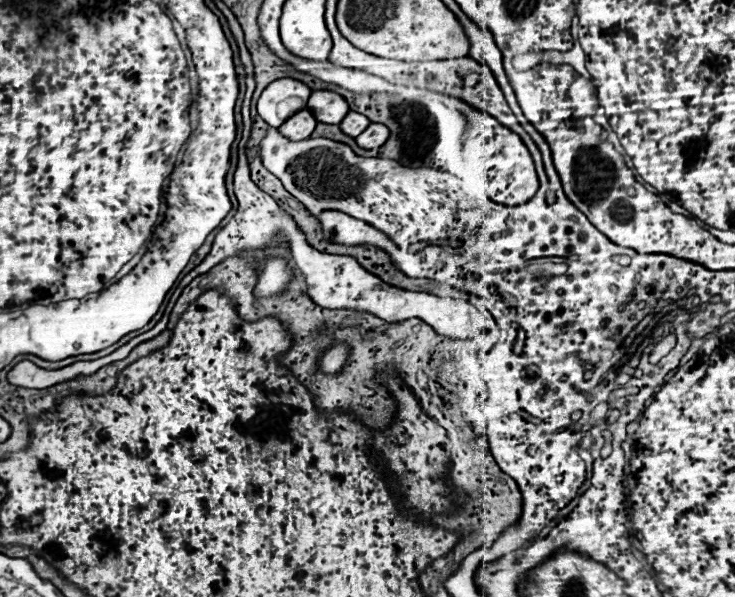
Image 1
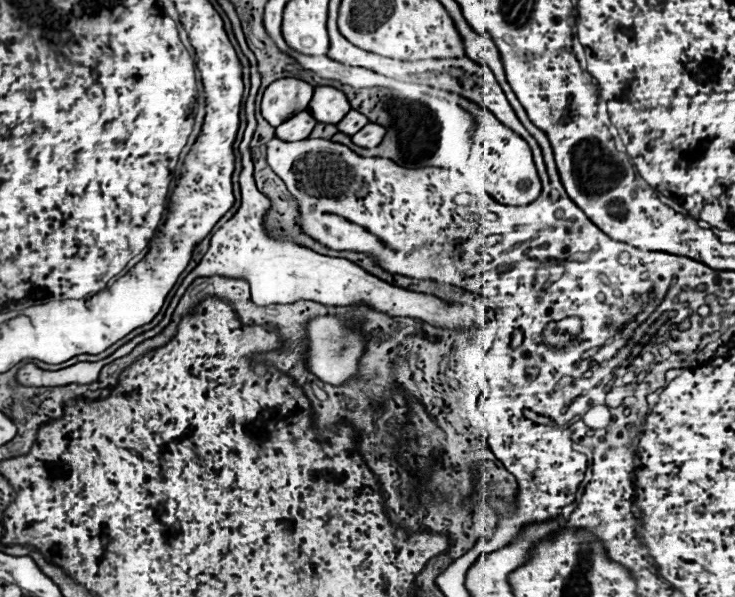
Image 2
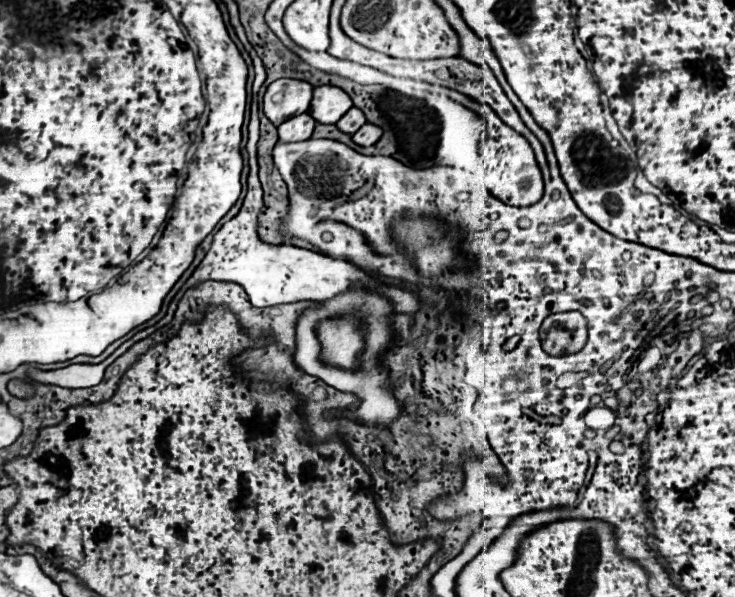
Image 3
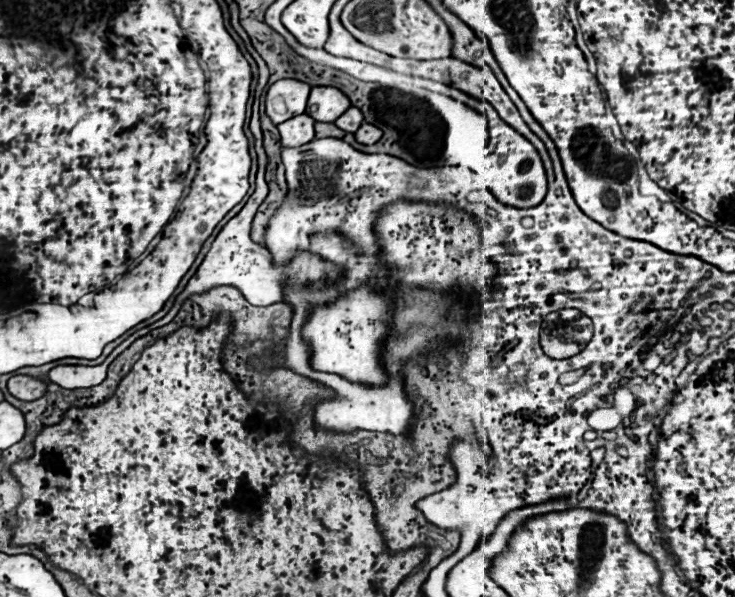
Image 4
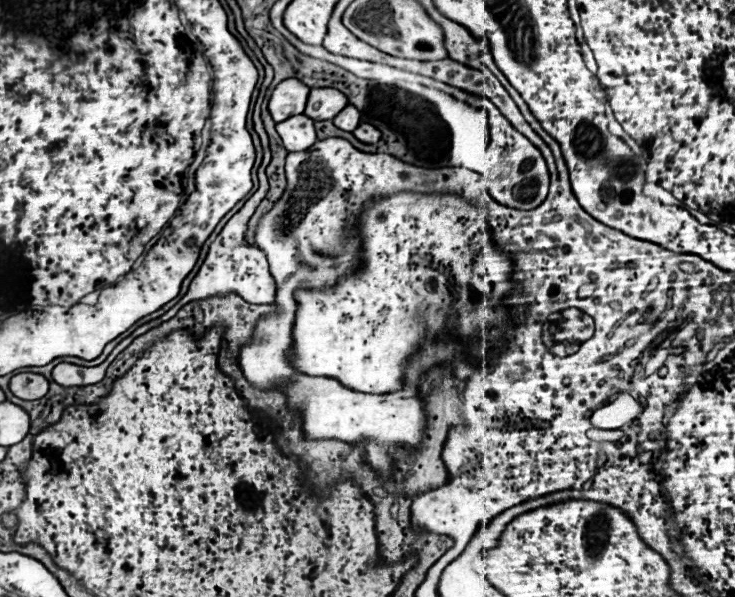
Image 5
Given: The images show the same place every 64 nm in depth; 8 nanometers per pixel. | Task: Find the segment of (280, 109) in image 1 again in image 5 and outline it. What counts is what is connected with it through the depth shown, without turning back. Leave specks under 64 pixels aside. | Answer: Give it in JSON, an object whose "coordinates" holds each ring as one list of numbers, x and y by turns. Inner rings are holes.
{"coordinates":[[300,80,280,82,268,104,268,110,274,118,274,122,282,122,290,116,302,114,306,100,308,100,308,92,310,92,310,88,306,88,306,84,302,84]]}

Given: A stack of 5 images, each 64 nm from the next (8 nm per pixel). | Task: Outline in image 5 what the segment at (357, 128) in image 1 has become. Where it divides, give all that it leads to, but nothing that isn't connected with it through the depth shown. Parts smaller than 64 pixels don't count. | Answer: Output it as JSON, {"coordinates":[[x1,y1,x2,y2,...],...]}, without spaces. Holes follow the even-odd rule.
{"coordinates":[[348,104,336,118,334,118,334,124,346,132,354,132,354,128,360,126,360,112]]}

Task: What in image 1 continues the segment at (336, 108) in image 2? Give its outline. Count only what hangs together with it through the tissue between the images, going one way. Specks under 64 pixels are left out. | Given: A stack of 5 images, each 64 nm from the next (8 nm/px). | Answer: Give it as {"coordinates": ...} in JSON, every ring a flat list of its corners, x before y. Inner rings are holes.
{"coordinates":[[316,90,316,92,312,92,306,108,322,124,340,124,342,118,350,110,346,100,340,94,332,92,332,90]]}

